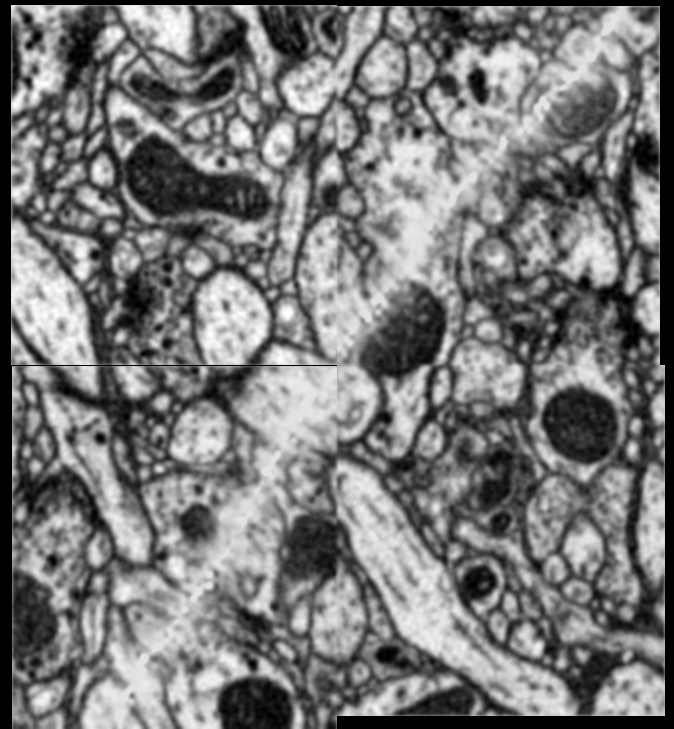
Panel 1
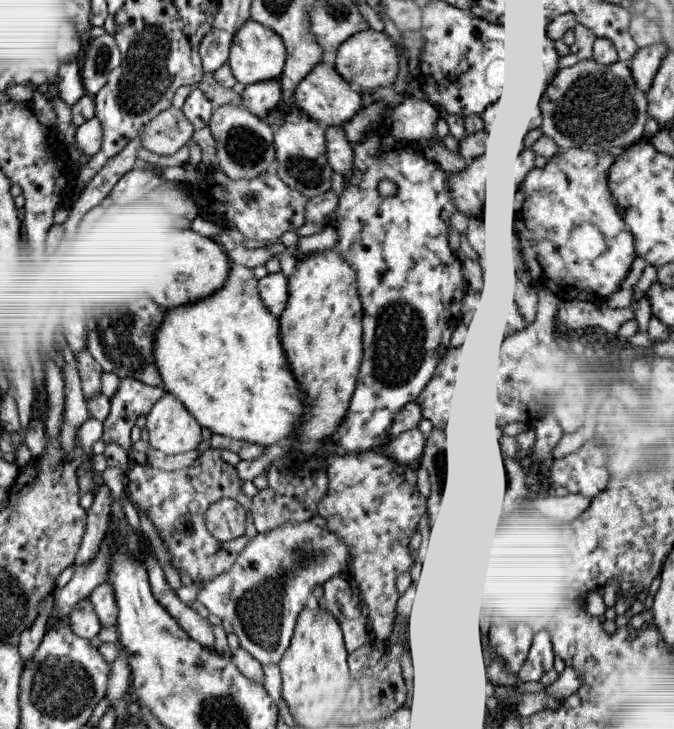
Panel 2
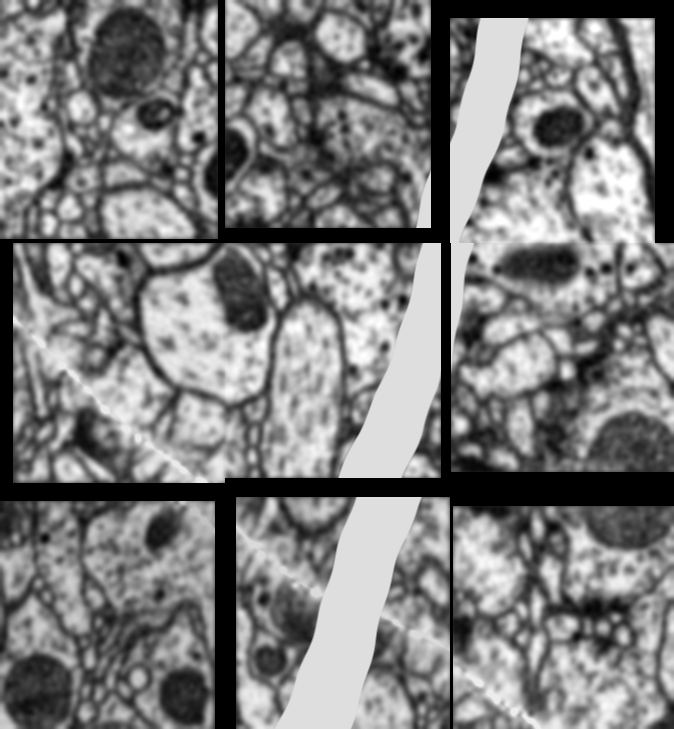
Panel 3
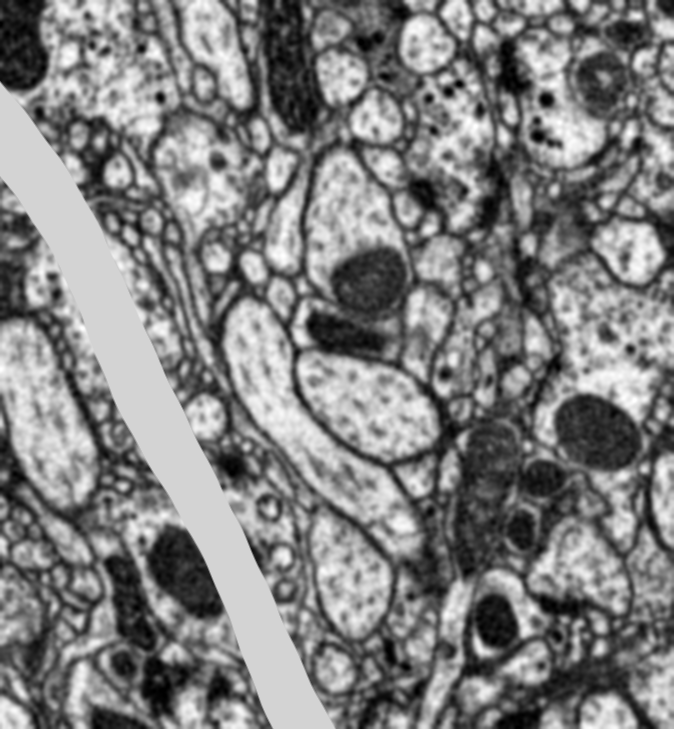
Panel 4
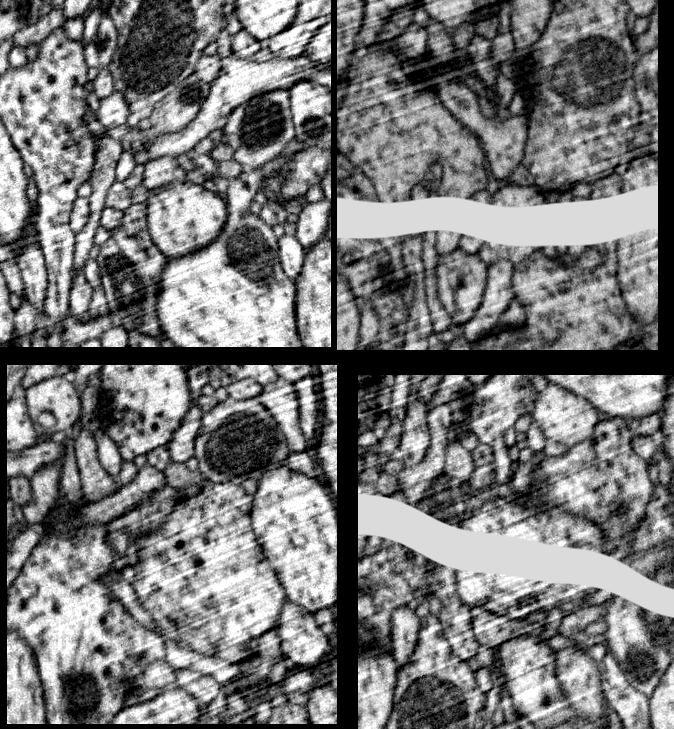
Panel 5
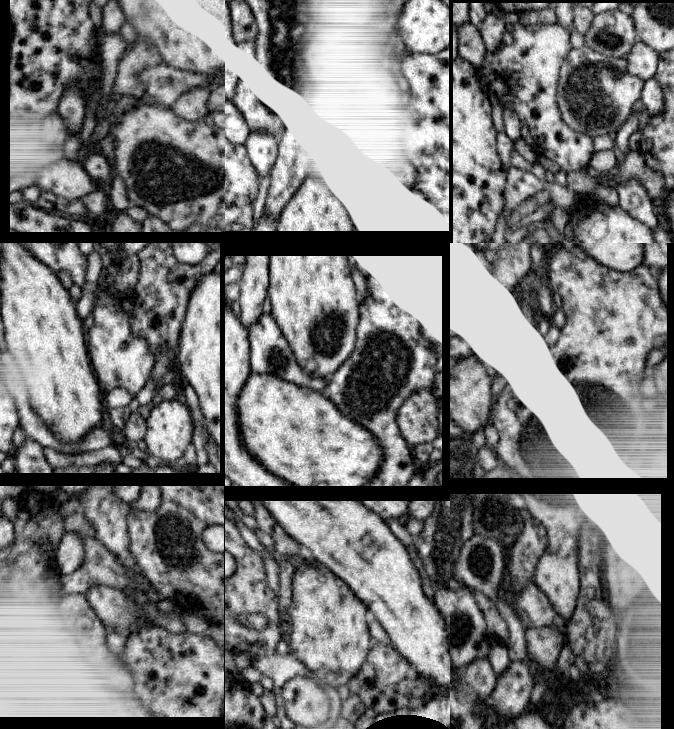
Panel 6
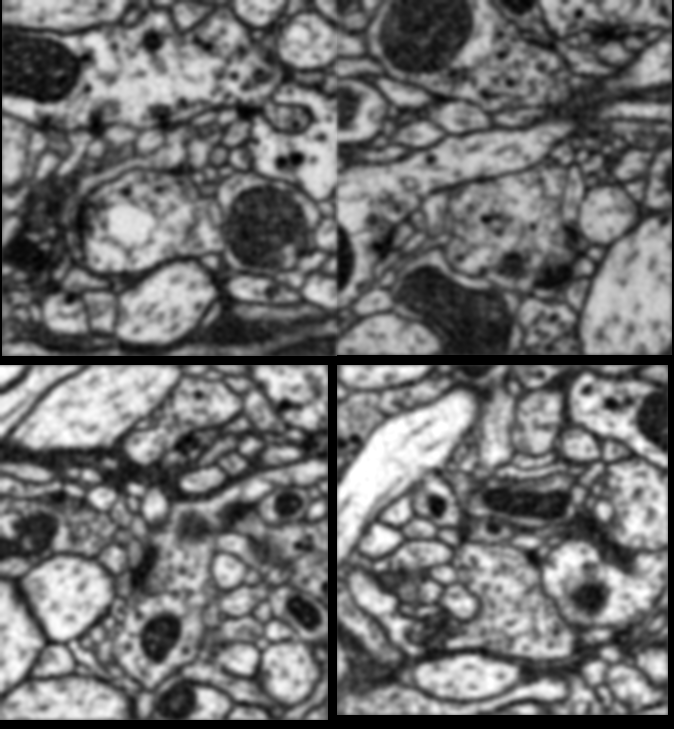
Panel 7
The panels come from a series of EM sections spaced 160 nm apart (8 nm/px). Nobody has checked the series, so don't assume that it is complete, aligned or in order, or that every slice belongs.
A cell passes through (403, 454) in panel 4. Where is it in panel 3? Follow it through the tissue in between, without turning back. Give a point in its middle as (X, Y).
(224, 329)

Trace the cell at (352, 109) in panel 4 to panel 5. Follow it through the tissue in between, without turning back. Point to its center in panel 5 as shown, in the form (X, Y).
(11, 429)

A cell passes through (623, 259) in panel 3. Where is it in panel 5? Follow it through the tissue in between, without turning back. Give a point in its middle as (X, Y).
(304, 644)

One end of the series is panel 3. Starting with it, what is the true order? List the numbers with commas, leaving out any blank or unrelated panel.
3, 5, 2, 7, 1, 6, 4

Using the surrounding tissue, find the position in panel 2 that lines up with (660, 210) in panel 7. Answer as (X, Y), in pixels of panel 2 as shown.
(168, 372)

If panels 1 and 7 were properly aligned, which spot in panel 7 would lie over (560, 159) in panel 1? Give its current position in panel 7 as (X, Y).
(209, 221)

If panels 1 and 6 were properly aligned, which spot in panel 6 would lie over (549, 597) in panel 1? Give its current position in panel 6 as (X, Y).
(526, 638)

